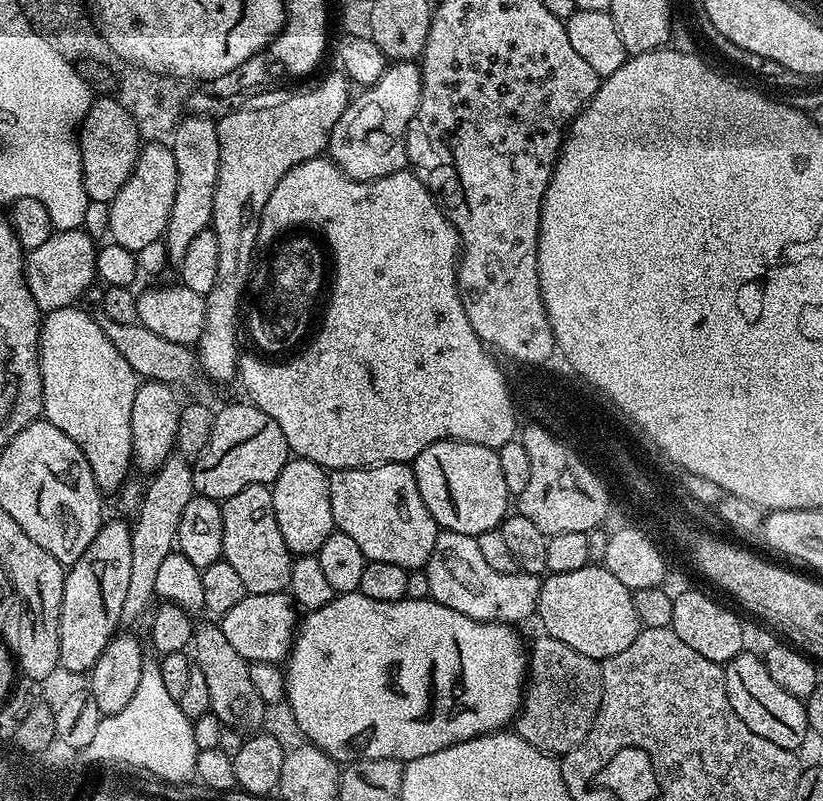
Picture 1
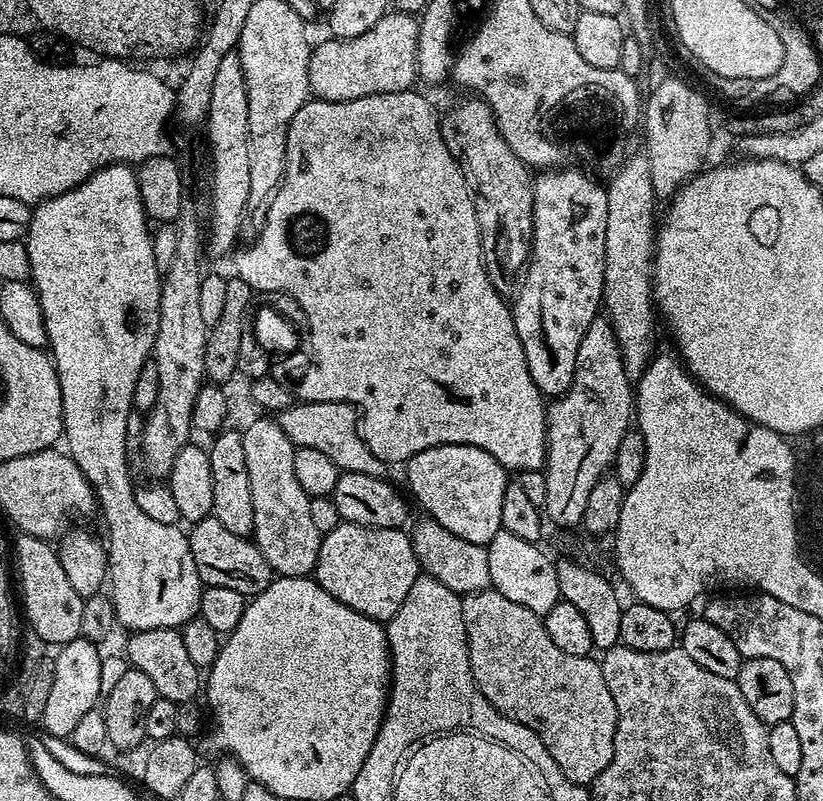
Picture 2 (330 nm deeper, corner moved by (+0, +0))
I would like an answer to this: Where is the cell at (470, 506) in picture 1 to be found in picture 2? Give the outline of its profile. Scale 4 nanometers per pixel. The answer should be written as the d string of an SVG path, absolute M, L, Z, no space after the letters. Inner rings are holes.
M447 444L407 461L411 499L425 508L427 515L458 538L487 546L494 534L502 531L502 494L510 483L509 473L486 450L465 444Z

